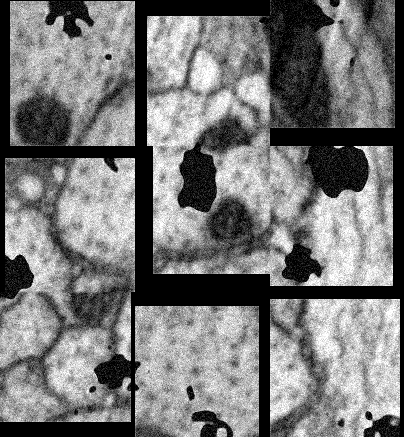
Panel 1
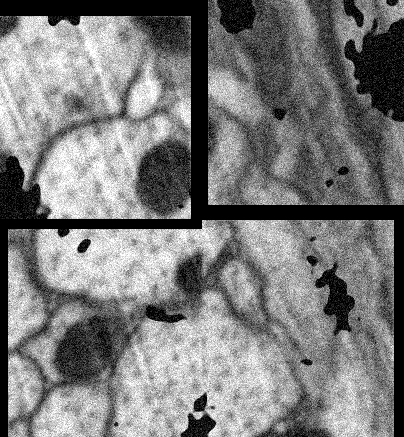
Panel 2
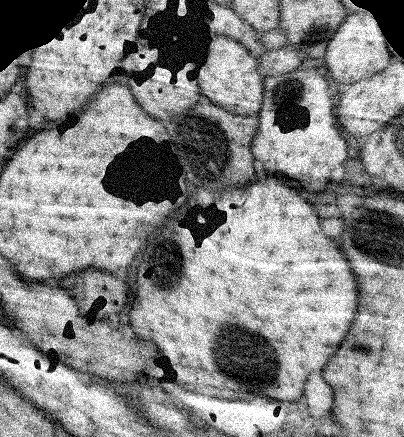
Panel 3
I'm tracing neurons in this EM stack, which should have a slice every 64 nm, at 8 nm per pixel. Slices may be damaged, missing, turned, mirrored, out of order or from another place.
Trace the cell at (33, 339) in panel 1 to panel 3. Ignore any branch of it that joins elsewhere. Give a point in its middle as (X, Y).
(230, 84)

